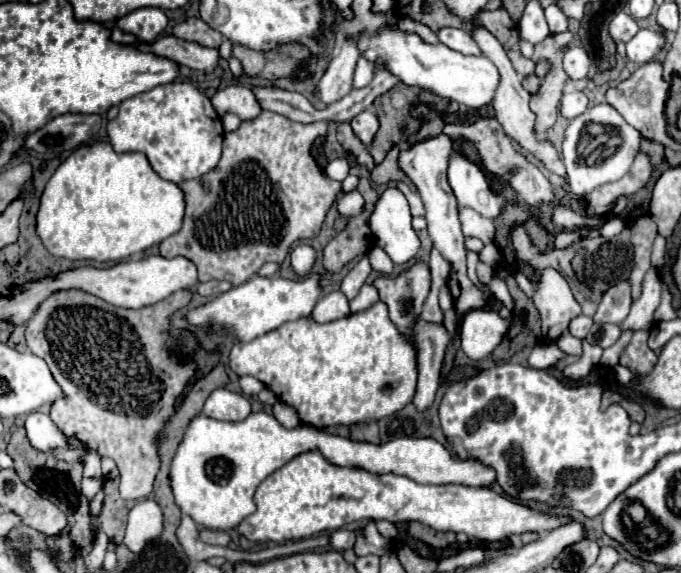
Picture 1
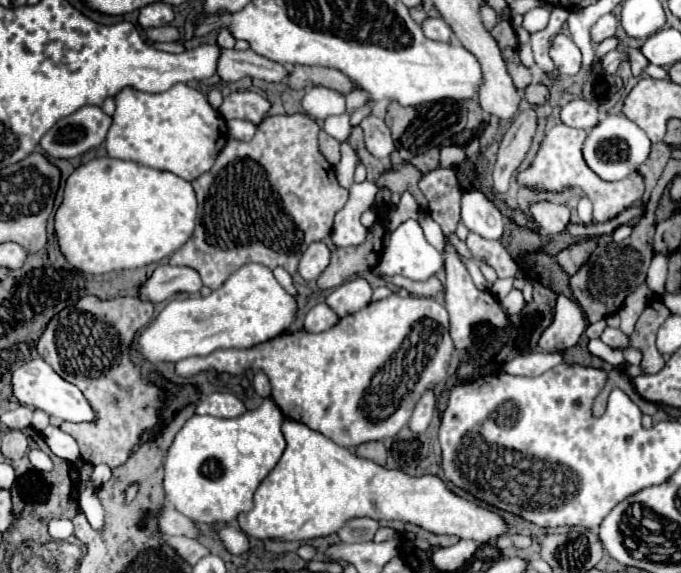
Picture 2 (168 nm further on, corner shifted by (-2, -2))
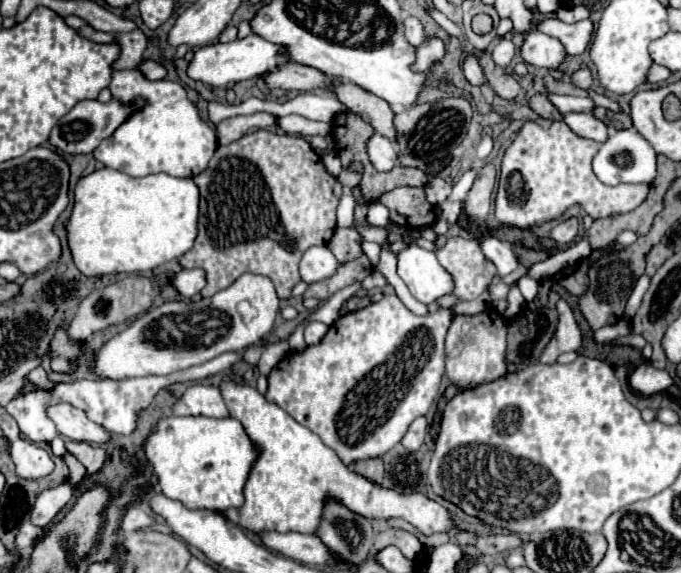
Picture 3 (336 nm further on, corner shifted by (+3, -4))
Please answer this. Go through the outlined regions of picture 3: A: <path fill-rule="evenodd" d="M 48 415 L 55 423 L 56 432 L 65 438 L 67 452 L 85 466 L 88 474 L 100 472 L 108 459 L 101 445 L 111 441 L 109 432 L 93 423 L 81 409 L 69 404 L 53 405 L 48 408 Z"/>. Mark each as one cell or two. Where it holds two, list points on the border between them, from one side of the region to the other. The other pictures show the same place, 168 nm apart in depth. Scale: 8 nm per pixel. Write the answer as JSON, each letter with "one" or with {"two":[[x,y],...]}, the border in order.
{"A":{"two":[[65,440],[77,440],[100,447]]}}

